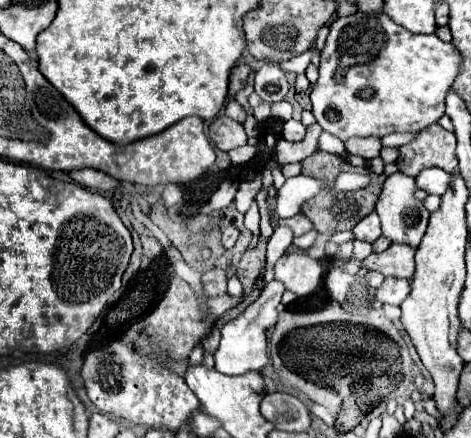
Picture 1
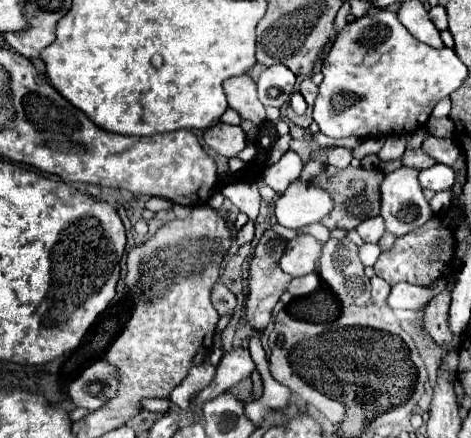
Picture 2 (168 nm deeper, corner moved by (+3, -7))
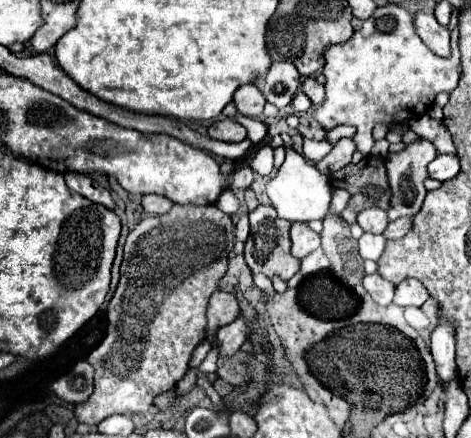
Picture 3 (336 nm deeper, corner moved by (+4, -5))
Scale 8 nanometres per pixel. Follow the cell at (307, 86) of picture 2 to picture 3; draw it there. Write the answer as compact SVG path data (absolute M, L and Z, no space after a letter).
M308 77L308 79L304 79L304 83L302 83L302 91L304 91L304 95L312 101L312 105L320 105L326 97L324 97L324 85L320 85L316 79L312 79L312 77Z

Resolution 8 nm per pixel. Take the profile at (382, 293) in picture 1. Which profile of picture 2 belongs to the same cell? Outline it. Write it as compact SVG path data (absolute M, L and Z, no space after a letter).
M397 283L391 287L391 295L387 299L387 305L391 309L423 309L433 297L435 289L411 285L411 283Z

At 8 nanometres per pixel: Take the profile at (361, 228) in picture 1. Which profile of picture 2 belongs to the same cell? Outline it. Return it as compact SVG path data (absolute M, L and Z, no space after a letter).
M377 215L377 217L371 217L371 219L365 219L363 223L357 225L355 229L363 241L367 243L377 243L381 239L381 235L385 233L385 225L383 225L383 217Z

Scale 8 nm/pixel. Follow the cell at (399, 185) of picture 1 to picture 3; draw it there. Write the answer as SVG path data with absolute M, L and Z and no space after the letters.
M420 139L416 143L410 143L402 153L390 153L386 157L386 171L388 171L388 183L390 183L390 191L392 191L392 199L390 199L390 207L388 207L388 219L400 219L400 217L414 217L424 203L426 197L426 189L424 189L424 179L428 177L426 173L426 165L438 155L436 147L426 141Z

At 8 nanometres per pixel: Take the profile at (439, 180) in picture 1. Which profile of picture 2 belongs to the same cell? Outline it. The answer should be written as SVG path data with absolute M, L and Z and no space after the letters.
M437 163L435 167L427 167L419 173L419 183L423 189L433 189L437 191L445 191L455 183L455 171L449 165Z

